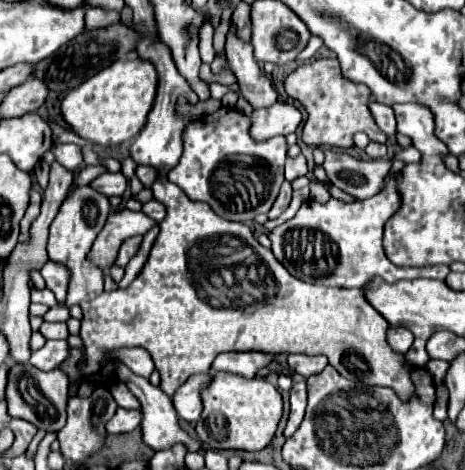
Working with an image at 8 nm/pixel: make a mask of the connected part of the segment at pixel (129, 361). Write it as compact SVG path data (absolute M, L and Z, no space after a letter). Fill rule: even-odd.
M122 349L118 355L120 359L124 359L126 367L132 369L136 375L146 377L146 379L152 375L154 365L152 365L150 355L144 349Z

